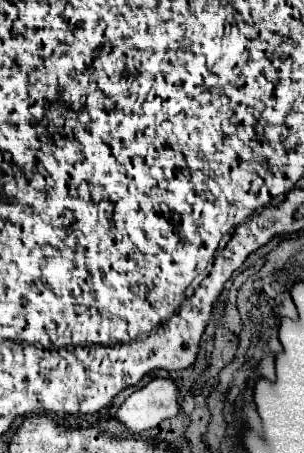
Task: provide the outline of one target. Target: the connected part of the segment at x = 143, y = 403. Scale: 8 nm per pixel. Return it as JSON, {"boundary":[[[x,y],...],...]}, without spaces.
{"boundary":[[[155,378],[155,380],[151,380],[145,388],[133,392],[133,394],[121,404],[117,416],[119,416],[119,420],[121,420],[129,430],[133,430],[135,434],[139,434],[139,432],[143,432],[143,430],[149,430],[149,428],[159,426],[163,420],[173,418],[173,416],[179,412],[179,400],[177,400],[177,396],[179,396],[179,386],[177,386],[177,382],[173,382],[171,378]]]}

